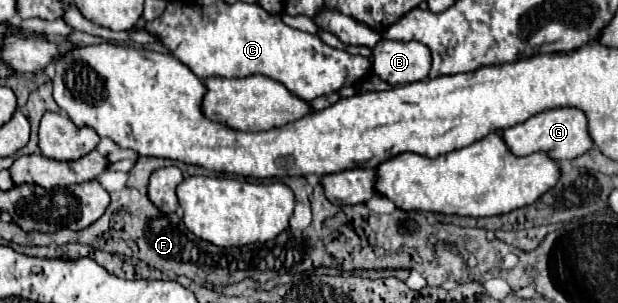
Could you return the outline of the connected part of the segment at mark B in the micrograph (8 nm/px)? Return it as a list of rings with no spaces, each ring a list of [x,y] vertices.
[[[380,40],[372,48],[374,74],[392,86],[426,80],[430,72],[430,60],[430,50],[416,40]]]

